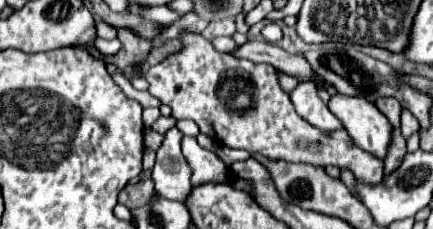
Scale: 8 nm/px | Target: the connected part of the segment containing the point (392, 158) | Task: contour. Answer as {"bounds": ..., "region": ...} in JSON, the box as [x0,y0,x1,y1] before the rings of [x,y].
{"bounds":[384,128,407,174],"region":[[[394,128],[392,132],[394,132],[394,134],[392,134],[392,140],[390,140],[386,158],[384,158],[384,174],[390,174],[392,170],[396,170],[396,166],[400,166],[404,154],[407,153],[406,140],[404,140],[404,136],[400,134],[400,130]]]}

